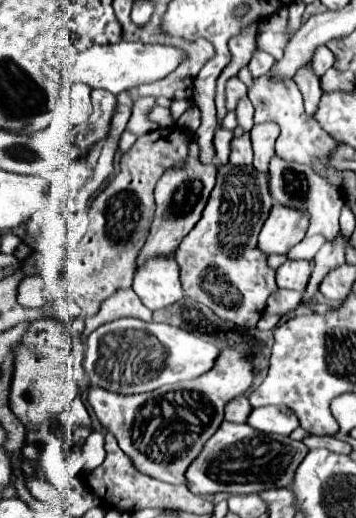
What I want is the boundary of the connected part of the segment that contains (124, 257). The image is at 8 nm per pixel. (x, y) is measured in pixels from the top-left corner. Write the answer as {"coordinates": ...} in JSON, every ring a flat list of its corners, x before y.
{"coordinates":[[176,126,174,136,168,134,172,134,172,128,150,132,150,136,140,136,136,144,122,156,120,174,110,180,110,184,96,196,88,210,88,232,80,240,80,246,66,256,66,270,76,276,76,282,66,284,70,286,70,298,86,314,96,314,100,304,116,290,126,290,132,286,136,258,146,242,154,218,154,186,170,166,182,164,190,144,188,134]]}

